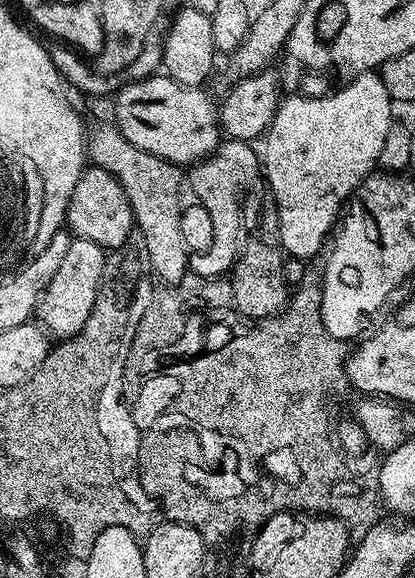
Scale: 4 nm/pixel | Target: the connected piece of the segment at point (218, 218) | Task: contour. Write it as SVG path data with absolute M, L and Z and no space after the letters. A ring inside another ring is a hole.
M224 140L208 158L191 167L190 190L196 193L198 201L208 213L208 222L212 225L212 243L201 254L193 253L188 259L188 269L195 277L209 280L227 275L236 265L236 259L242 249L240 238L240 197L247 186L252 186L262 174L262 158L251 150L247 141Z

